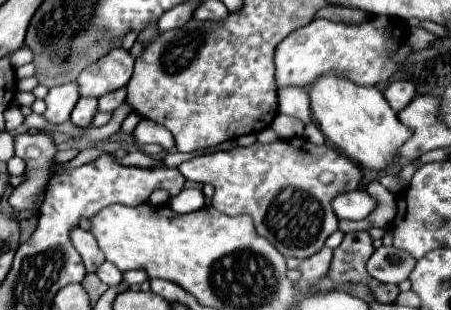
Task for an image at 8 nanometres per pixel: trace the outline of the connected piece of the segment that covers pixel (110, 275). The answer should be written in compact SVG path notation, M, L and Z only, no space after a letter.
M103 262L97 272L95 272L107 286L117 286L121 280L123 280L123 274L117 270L115 264L109 264L109 262Z

